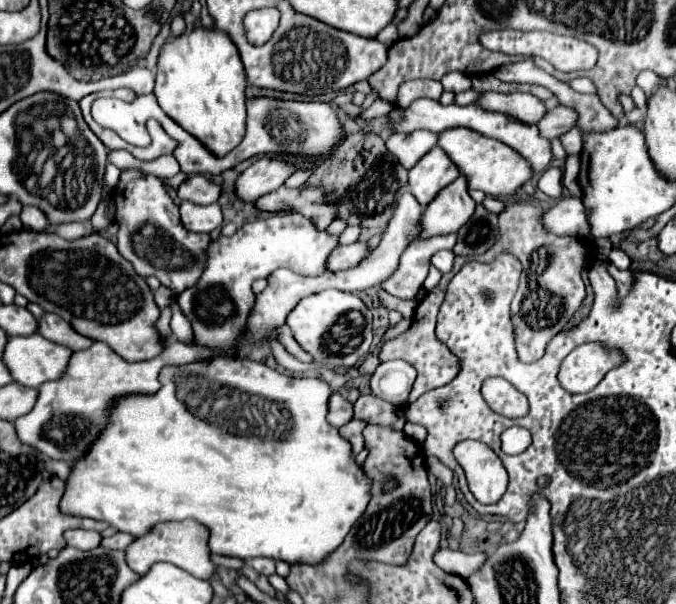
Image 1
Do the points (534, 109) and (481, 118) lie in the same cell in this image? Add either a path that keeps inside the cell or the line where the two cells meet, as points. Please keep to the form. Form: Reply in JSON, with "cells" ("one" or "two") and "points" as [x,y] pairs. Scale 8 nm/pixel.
{"cells":"two","points":[[476,103],[483,107],[483,109],[510,115],[523,123],[528,123],[529,125],[537,124]]}

